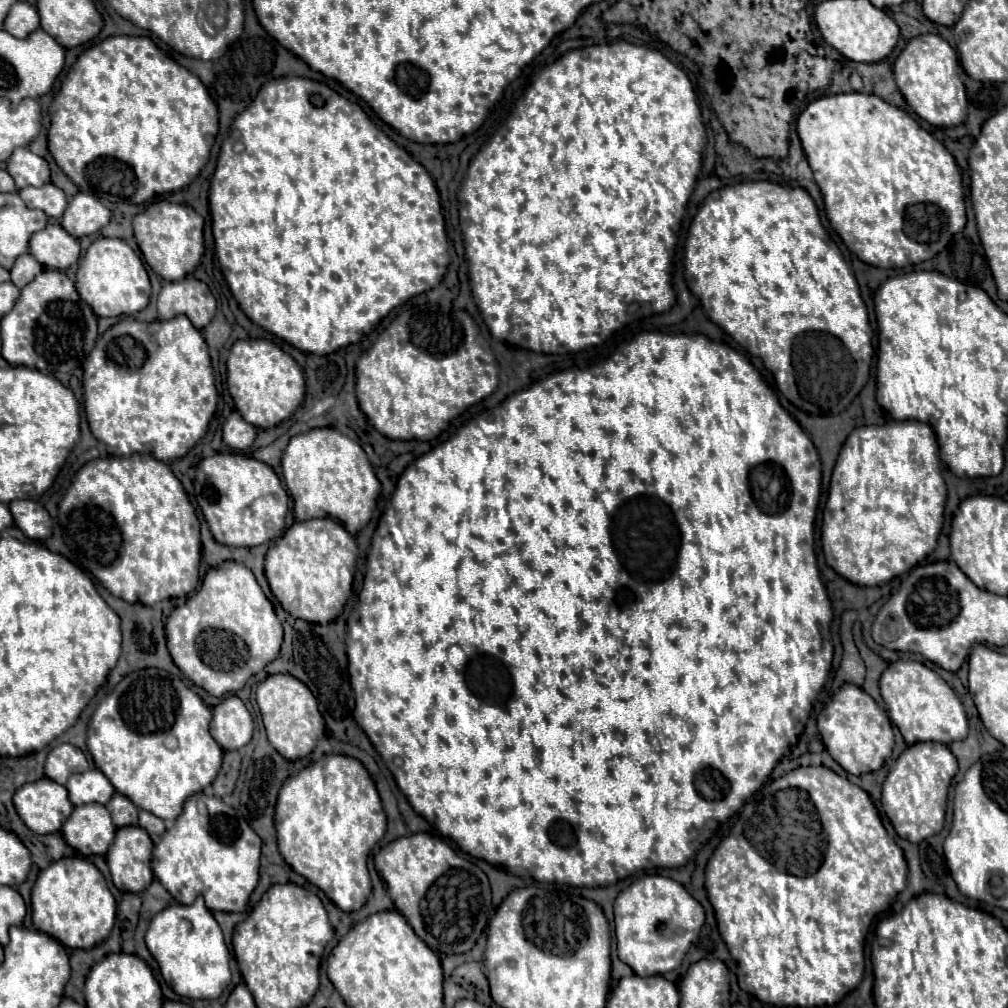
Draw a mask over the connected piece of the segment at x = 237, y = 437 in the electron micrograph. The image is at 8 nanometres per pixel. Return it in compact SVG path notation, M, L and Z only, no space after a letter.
M232 412L222 426L222 442L234 450L248 448L256 438L256 428L248 424L238 412Z

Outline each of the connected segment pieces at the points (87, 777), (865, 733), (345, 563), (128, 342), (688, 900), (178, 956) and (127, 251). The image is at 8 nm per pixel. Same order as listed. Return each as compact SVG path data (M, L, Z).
M88 770L84 774L72 774L66 782L66 790L68 790L70 802L74 806L84 806L86 802L106 804L114 794L114 786L100 770Z
M844 684L818 716L818 732L828 754L850 774L876 772L892 754L894 734L886 712L860 686Z
M314 518L292 524L266 552L266 580L282 608L294 618L314 624L332 622L352 590L358 546L352 534L332 518Z
M176 316L164 322L156 320L150 324L138 322L134 318L120 320L96 342L90 358L84 364L82 382L84 408L90 430L96 440L106 444L106 450L112 456L130 456L140 452L152 454L160 462L182 458L206 434L210 418L218 404L208 346L204 342L204 336L192 326L186 316Z
M648 874L622 890L614 902L618 958L638 976L666 974L678 968L704 926L704 908L672 878Z
M196 898L190 906L170 904L158 912L148 926L146 948L158 962L162 978L178 996L190 1000L214 1000L230 984L230 952L218 922L202 898Z
M98 238L90 244L76 272L76 290L98 318L130 316L148 306L150 280L138 254L120 238Z

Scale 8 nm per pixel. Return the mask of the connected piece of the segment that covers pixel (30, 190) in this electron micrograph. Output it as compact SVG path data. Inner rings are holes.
M46 184L40 188L26 186L18 194L26 202L26 206L42 210L50 218L60 218L66 210L66 194L54 184Z

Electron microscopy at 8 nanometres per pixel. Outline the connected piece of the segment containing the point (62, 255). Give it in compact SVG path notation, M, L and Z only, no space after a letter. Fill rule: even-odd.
M48 224L30 240L30 254L46 268L66 270L80 256L80 244L60 224Z

